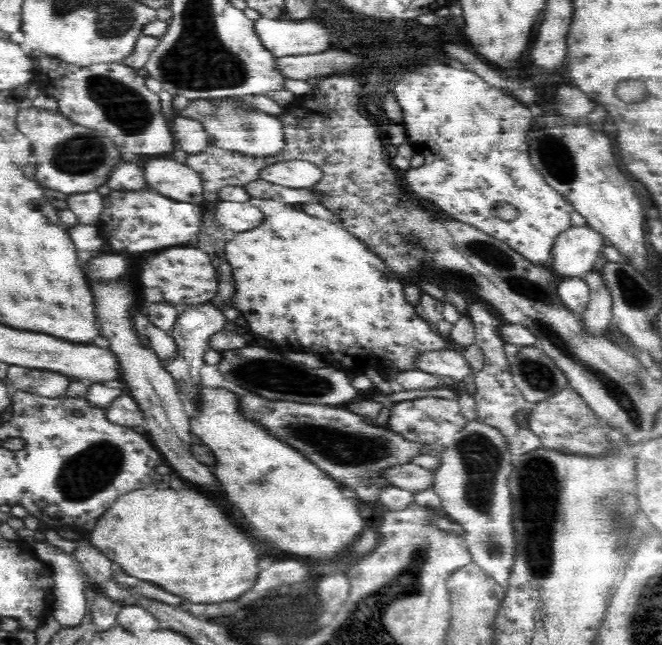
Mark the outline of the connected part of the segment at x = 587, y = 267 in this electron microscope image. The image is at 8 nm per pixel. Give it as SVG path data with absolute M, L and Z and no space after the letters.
M587 224L572 226L556 238L552 271L566 277L580 277L591 271L608 245L604 235Z

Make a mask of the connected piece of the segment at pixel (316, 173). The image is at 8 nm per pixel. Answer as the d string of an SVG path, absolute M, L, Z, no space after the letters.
M294 159L275 162L258 172L258 176L288 188L312 188L321 182L322 169L314 163Z

